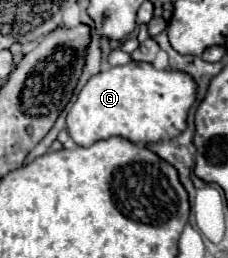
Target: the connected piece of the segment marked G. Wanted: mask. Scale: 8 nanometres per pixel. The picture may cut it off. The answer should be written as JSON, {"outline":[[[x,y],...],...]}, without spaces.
{"outline":[[[127,63],[109,67],[87,81],[75,105],[67,113],[71,139],[89,147],[99,139],[123,137],[131,143],[157,143],[181,135],[187,127],[187,113],[195,101],[197,85],[187,73],[157,71],[151,63]]]}

